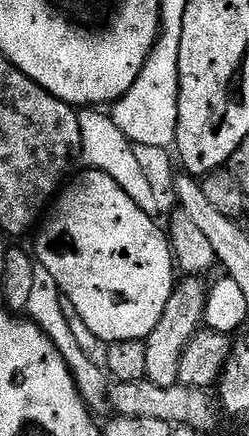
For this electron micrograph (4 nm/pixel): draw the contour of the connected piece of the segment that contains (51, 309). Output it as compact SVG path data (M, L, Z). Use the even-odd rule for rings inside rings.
M35 263L33 270L35 282L31 287L31 297L28 298L26 308L29 319L38 324L48 334L49 340L60 350L61 357L64 358L65 364L69 366L69 370L77 384L78 393L81 394L82 400L85 401L87 407L90 407L95 413L107 411L110 384L103 367L99 363L97 365L86 354L72 328L74 327L73 323L64 317L60 305L61 292L56 283L56 278L53 278L52 274L49 274L48 270L44 269L44 266L40 263Z

